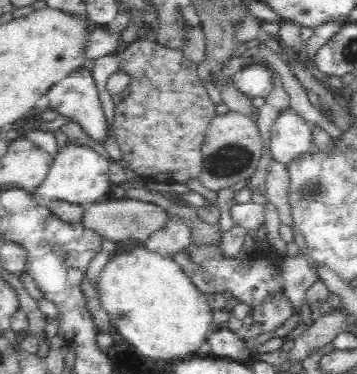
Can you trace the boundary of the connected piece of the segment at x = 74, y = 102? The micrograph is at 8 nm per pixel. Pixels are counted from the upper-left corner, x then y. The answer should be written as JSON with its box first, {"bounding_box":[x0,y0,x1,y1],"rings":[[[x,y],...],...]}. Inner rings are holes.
{"bounding_box":[49,68,107,142],"rings":[[[75,68],[67,78],[55,82],[49,88],[49,108],[80,124],[94,142],[105,142],[107,120],[97,91],[92,72]]]}

